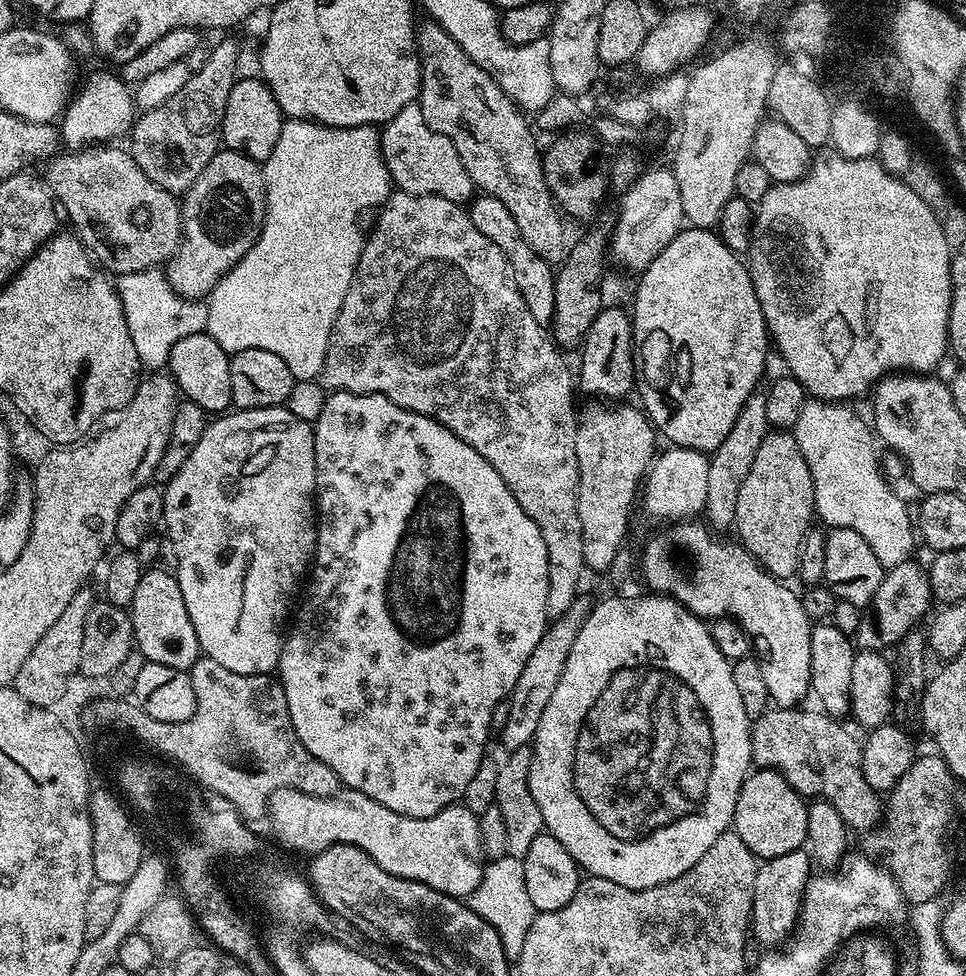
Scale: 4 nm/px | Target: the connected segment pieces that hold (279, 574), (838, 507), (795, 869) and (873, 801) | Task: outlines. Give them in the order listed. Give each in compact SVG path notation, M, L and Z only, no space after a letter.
M286 406L278 408L245 408L243 410L232 410L227 414L220 414L215 417L205 428L202 438L198 438L198 446L194 446L194 450L190 450L190 458L186 458L186 462L182 462L182 470L178 470L178 474L174 474L174 478L168 481L163 489L164 493L164 519L163 527L168 527L168 536L170 547L177 554L177 563L174 567L174 575L180 584L182 590L182 598L186 598L186 610L190 614L190 622L194 622L194 630L198 634L198 642L203 655L208 656L214 662L226 666L226 670L234 670L234 674L246 674L247 676L268 676L277 671L280 663L280 651L284 648L284 638L286 632L286 621L290 616L290 609L293 607L292 595L296 592L296 587L301 587L302 581L305 579L306 573L310 568L310 561L316 550L316 521L317 513L314 511L314 497L316 494L316 455L314 454L314 434L312 433L313 425L302 418L294 418L294 414L290 414L290 410Z
M805 399L794 435L802 450L802 458L806 458L806 466L810 466L810 478L814 478L815 515L819 519L821 516L825 520L823 523L832 528L849 528L861 534L869 543L880 564L887 570L905 563L911 557L909 554L914 540L916 541L914 516L913 513L912 516L908 513L903 498L884 481L882 466L876 462L876 452L872 449L874 432L869 421L865 417L864 421L862 417L856 416L855 410L848 407L852 406L844 402Z
M804 850L765 860L757 867L750 932L755 943L757 940L764 950L779 949L797 931L798 921L801 919L800 906L804 903L804 891L813 872L813 861Z
M769 707L768 711L752 720L752 762L757 769L780 772L790 782L795 792L805 798L819 798L830 802L838 810L849 829L873 829L882 816L882 796L866 782L862 770L862 744L855 740L839 719L833 718L823 711L800 712L799 707Z

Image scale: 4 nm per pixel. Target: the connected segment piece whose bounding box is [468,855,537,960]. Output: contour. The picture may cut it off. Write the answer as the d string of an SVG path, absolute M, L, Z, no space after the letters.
M510 855L489 861L485 865L479 886L468 898L468 905L499 934L504 956L509 960L515 960L521 953L526 934L529 933L529 928L537 913L530 900L530 894L527 893L523 861Z

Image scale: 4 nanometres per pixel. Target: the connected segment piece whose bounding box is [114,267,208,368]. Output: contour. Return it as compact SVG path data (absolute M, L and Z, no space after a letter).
M157 267L124 274L117 277L114 283L123 304L134 350L138 351L143 367L163 367L175 342L207 329L207 307L201 301L188 300L177 295L170 287L167 275Z

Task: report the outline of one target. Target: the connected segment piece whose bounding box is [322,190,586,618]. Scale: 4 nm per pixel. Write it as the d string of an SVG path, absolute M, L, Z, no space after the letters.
M393 191L379 209L380 221L376 229L367 233L364 249L360 252L360 261L356 267L356 277L352 280L350 290L342 302L342 310L338 310L338 318L330 330L330 342L324 355L322 384L325 389L354 394L370 394L370 388L378 388L382 380L392 380L396 384L396 404L411 412L427 415L439 424L445 424L455 436L462 438L506 482L510 494L518 498L518 506L534 518L538 530L542 530L542 542L546 542L546 558L548 559L548 593L546 594L546 610L549 617L555 618L566 614L581 591L580 579L586 576L584 567L584 531L578 518L578 490L580 489L580 471L578 470L578 454L576 453L576 426L578 408L572 405L572 388L574 392L574 372L564 365L561 349L554 343L545 325L534 322L534 314L526 306L518 286L514 282L514 274L510 270L510 262L478 226L468 216L467 211L459 203L448 201L441 196L415 196L409 192Z

